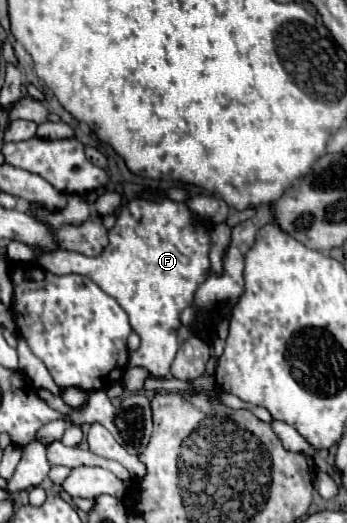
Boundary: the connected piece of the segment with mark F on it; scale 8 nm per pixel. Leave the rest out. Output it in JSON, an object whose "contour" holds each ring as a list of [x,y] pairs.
{"contour":[[[133,198],[121,208],[117,224],[109,230],[109,246],[97,258],[55,250],[41,254],[35,264],[55,274],[75,272],[95,280],[127,312],[133,330],[141,336],[139,350],[129,354],[129,366],[143,366],[153,376],[165,378],[179,348],[179,314],[191,306],[197,286],[211,268],[209,230],[183,202]]]}

